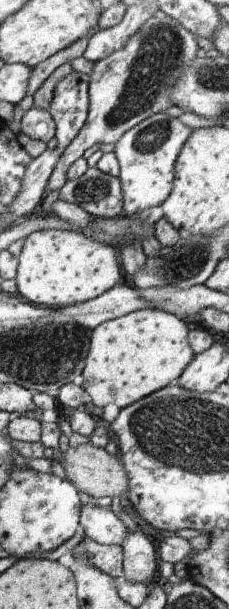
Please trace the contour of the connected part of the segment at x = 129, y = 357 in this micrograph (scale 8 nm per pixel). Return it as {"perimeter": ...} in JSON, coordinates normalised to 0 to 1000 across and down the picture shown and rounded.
{"perimeter":[[[624,506],[428,534],[406,540],[358,612],[380,658],[441,670],[507,665],[533,673],[769,629],[852,586],[821,562],[834,534],[672,506]]]}

